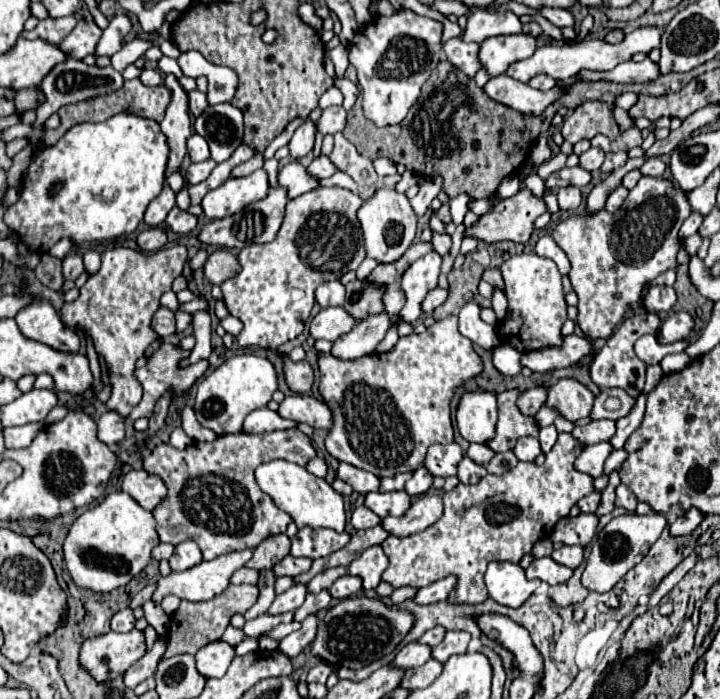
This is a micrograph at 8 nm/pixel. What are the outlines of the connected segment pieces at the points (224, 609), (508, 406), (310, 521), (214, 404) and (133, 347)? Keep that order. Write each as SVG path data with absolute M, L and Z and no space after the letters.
M230 585L226 591L222 591L220 595L216 595L210 601L204 601L204 603L188 603L188 601L182 601L180 607L178 607L178 611L170 617L168 635L166 635L168 649L164 651L164 655L160 657L160 661L170 659L170 657L180 655L180 653L194 655L200 647L208 645L212 641L218 641L222 637L224 629L230 625L232 615L246 613L256 603L258 596L259 589L257 585Z
M504 391L498 395L498 425L496 437L488 441L488 447L496 453L510 451L520 437L538 437L538 427L534 425L532 417L526 417L516 407L518 391Z
M282 459L268 461L256 469L256 481L260 489L274 501L274 505L286 511L298 527L312 527L312 529L328 527L338 533L344 531L346 515L344 515L342 495L336 493L326 479L320 479L308 473L306 467L300 467L296 463L282 461Z
M236 355L232 359L226 359L198 385L194 413L198 423L212 429L216 435L240 433L246 415L254 409L266 407L276 389L276 371L268 359L258 355Z
M168 245L154 253L128 247L108 249L102 253L100 271L88 277L80 289L80 297L62 307L64 325L88 333L98 355L106 359L112 383L112 395L106 407L122 417L128 417L142 399L142 387L134 379L136 361L144 355L146 347L158 339L150 327L150 319L160 307L160 295L168 291L172 281L182 273L186 259L186 247L182 245Z

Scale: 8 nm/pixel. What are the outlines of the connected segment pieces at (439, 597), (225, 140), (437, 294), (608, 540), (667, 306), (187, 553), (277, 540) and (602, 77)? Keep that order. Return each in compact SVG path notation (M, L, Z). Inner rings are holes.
M448 575L448 577L440 579L440 581L436 581L436 583L428 585L428 587L418 589L418 593L416 593L416 597L414 597L414 599L416 599L420 605L428 605L428 603L446 601L454 585L456 585L456 577L454 577L454 575Z
M230 103L206 107L194 121L194 131L206 139L210 157L218 163L230 157L230 141L242 141L244 119L242 111Z
M440 287L432 289L432 291L426 295L426 299L422 301L422 313L430 315L438 305L442 305L442 303L446 301L446 297L448 297L448 291L446 291L446 289L440 289Z
M626 513L620 517L614 517L596 537L590 557L586 561L586 569L582 575L582 585L588 591L596 593L606 593L610 591L634 565L638 565L648 549L658 541L660 533L666 527L666 517L662 513L646 513L646 515L636 515L636 513Z
M650 287L646 291L646 295L642 297L642 307L650 313L662 313L662 311L670 311L676 303L676 293L672 287Z
M184 541L176 545L176 551L170 559L172 571L186 571L198 563L202 563L202 551L194 541Z
M272 535L268 539L264 539L264 543L260 543L254 549L252 559L246 563L246 567L250 569L272 569L280 559L284 559L290 553L290 539L288 535Z
M648 57L642 63L624 61L610 71L578 71L580 81L612 81L612 83L648 83L660 75L658 65L652 63Z

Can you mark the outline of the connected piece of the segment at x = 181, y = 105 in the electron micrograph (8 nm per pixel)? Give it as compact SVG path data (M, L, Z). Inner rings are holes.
M166 75L164 85L172 91L172 101L166 109L166 117L160 123L162 133L166 135L166 143L170 147L170 159L166 167L166 177L180 171L182 159L186 155L186 139L192 135L192 125L188 117L188 97L186 91L180 87L174 75Z

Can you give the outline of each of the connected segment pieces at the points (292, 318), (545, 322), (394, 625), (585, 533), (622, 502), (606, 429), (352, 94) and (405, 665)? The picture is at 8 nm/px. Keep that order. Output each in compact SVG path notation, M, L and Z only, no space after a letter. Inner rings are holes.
M318 187L288 201L286 217L278 237L264 245L248 245L238 254L242 271L222 283L224 303L230 315L242 321L242 331L236 337L240 347L276 349L284 343L284 333L304 329L304 323L314 307L314 291L326 281L324 271L330 267L344 269L346 259L340 259L332 233L354 231L354 269L364 261L364 239L356 211L362 207L360 199L350 189ZM310 243L310 249L308 249ZM328 245L328 249L324 249ZM338 261L338 265L334 263Z
M536 253L512 255L500 267L506 281L506 297L510 303L508 319L498 327L500 337L516 347L520 353L560 345L562 343L562 323L566 317L566 301L562 291L562 275L552 259L540 257Z
M348 597L342 599L340 603L336 603L334 607L328 609L326 617L318 623L318 635L312 643L312 655L334 665L334 667L346 667L352 671L358 671L366 665L370 665L376 659L382 659L386 655L390 655L408 635L408 631L414 625L414 615L410 611L402 611L398 607L386 607L380 599L370 599L370 597Z
M576 515L576 517L564 517L556 523L550 539L560 541L564 545L580 545L586 547L598 527L598 517L596 515Z
M618 485L616 487L616 505L618 507L624 507L626 511L634 511L636 509L636 497L632 495L632 491L628 491L628 487L624 485Z
M600 419L600 421L590 421L586 427L574 427L570 433L576 437L582 445L594 445L600 441L608 441L616 433L616 425L610 419Z
M335 76L333 77L333 81L334 81L334 85L338 87L338 89L340 89L340 91L343 94L344 100L342 106L347 111L350 110L353 107L360 93L358 87L356 86L355 83L353 83L347 78L338 79L338 77Z
M408 643L400 649L400 653L396 655L396 659L392 661L394 667L400 669L412 669L412 667L420 667L430 659L432 649L424 647L422 643Z

